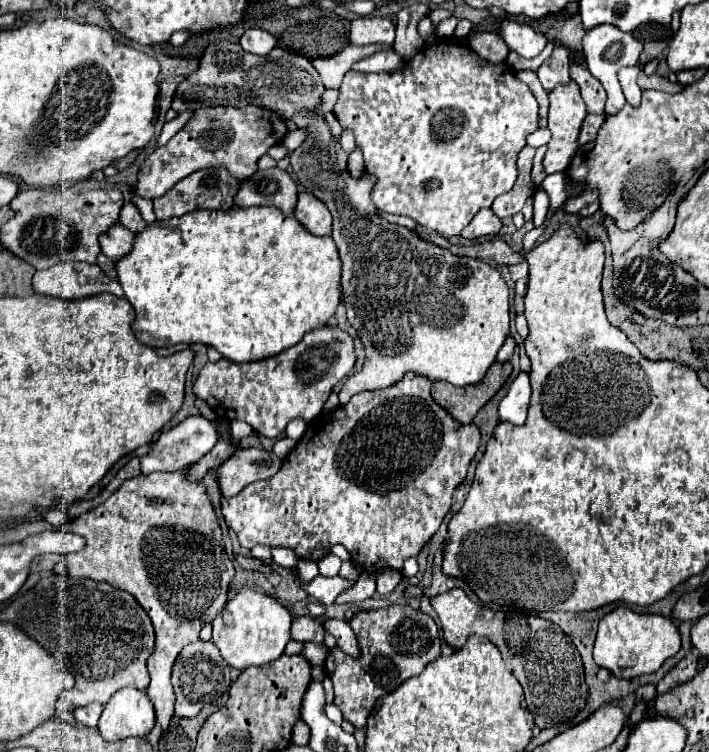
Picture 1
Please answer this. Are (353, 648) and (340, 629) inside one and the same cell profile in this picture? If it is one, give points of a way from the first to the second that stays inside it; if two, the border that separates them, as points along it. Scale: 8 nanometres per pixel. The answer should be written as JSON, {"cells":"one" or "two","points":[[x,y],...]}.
{"cells":"one","points":[[348,643]]}

